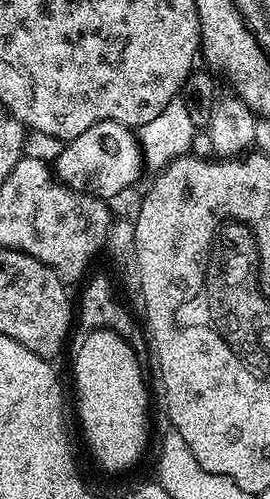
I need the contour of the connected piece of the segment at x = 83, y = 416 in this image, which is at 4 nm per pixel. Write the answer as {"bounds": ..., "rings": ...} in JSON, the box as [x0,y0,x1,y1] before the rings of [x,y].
{"bounds":[72,328,148,472],"rings":[[[103,328],[89,332],[83,337],[76,352],[76,365],[72,372],[76,375],[76,388],[80,391],[80,401],[76,408],[80,411],[80,424],[88,439],[92,456],[108,472],[124,472],[140,460],[144,447],[148,444],[148,388],[144,385],[145,369],[138,362],[134,350],[121,336]]]}

